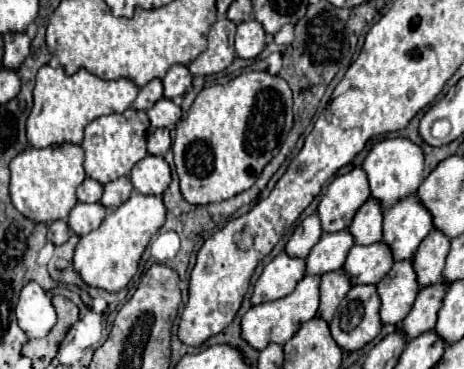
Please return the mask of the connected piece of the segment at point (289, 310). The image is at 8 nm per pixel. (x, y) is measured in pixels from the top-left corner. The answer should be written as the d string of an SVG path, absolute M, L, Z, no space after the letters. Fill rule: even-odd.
M306 275L290 295L250 307L248 313L242 317L242 337L258 351L262 351L268 343L284 345L300 329L302 323L318 315L318 305L320 305L318 287L320 287L320 275Z

